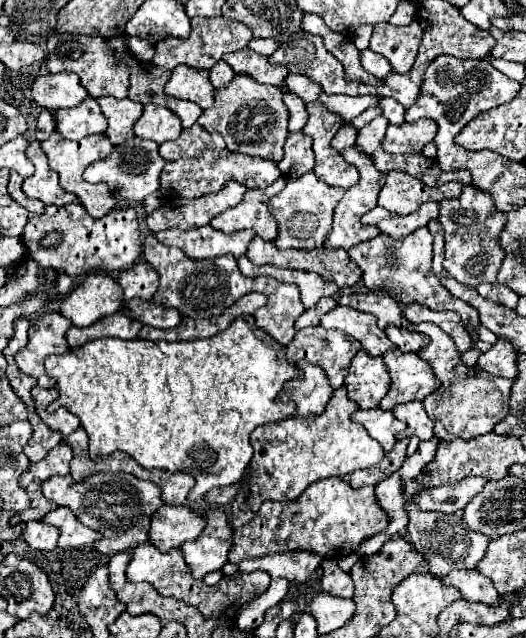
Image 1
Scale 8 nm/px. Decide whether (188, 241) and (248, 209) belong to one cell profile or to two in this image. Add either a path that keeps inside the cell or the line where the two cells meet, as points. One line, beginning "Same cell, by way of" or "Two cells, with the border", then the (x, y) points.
Two cells, with the border (210, 225), (215, 230), (220, 230), (225, 234), (233, 234), (233, 232), (251, 229), (255, 231), (256, 235)

